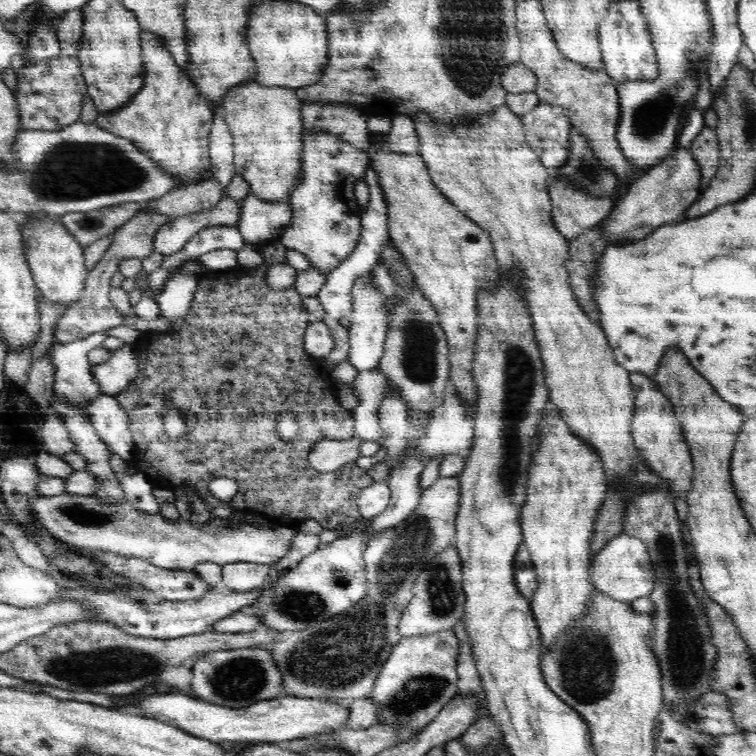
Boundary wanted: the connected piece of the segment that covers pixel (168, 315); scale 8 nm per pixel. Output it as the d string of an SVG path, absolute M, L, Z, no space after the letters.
M176 274L164 284L164 290L157 296L160 307L158 317L166 320L180 320L190 310L197 290L197 276Z

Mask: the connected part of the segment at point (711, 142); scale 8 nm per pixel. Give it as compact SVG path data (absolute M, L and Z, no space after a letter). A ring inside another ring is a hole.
M705 127L694 138L689 152L693 154L702 172L701 191L710 185L710 180L717 174L720 164L720 145L715 129Z

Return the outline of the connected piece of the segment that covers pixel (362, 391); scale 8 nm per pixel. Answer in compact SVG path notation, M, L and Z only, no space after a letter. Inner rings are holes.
M374 367L358 372L351 385L358 399L358 406L351 409L354 435L361 440L378 443L382 440L378 408L390 390L388 379L378 367Z

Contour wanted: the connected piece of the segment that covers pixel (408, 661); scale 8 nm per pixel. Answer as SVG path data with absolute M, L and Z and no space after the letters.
M452 629L426 636L402 637L382 666L373 692L366 697L377 702L380 711L377 722L408 729L408 740L429 725L458 694L456 670L460 650L459 637Z

